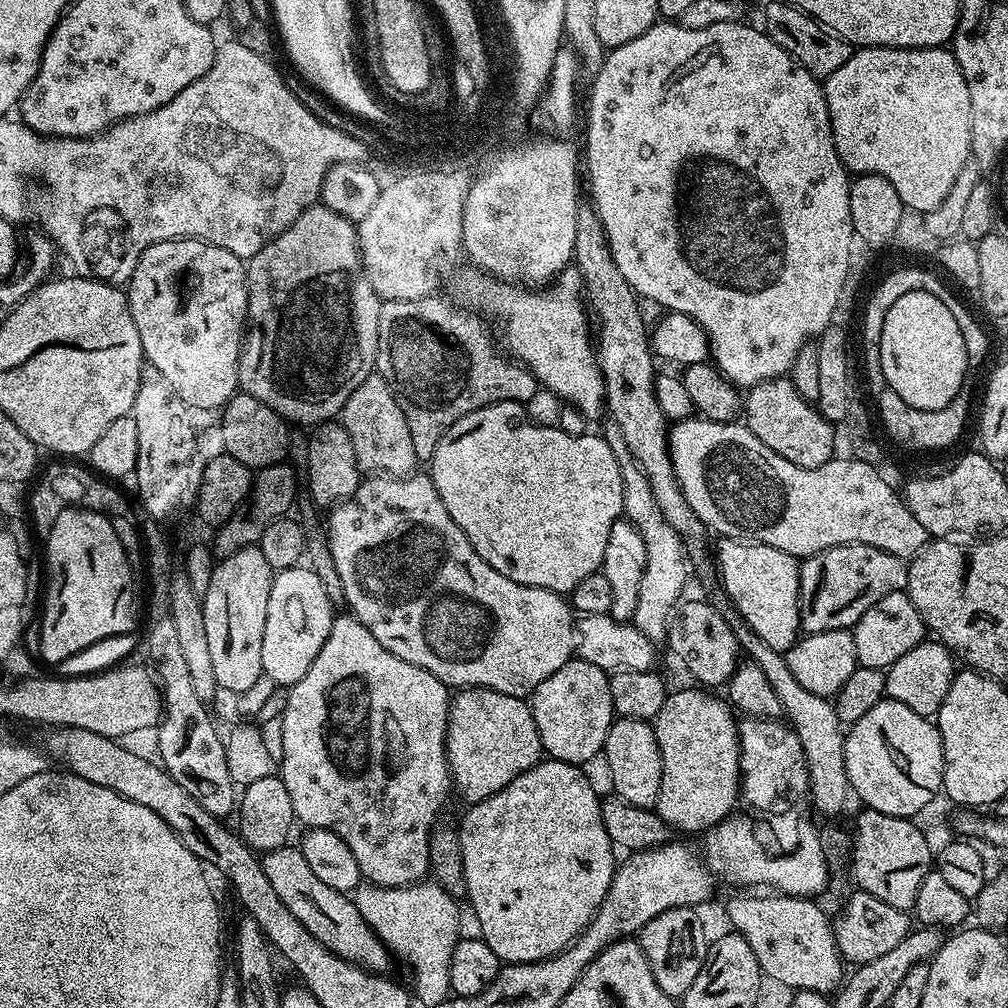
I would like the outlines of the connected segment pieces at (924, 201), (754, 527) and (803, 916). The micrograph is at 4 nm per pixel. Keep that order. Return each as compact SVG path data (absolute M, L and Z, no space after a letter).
M856 50L822 83L834 146L849 173L884 176L898 190L905 209L921 214L935 210L972 154L970 90L956 55L950 50Z
M703 418L675 421L668 433L668 453L672 459L674 474L678 478L686 502L694 510L694 514L698 514L698 518L704 523L705 529L712 531L713 528L718 534L717 537L730 540L747 540L757 544L774 546L774 550L782 550L786 554L797 558L807 558L819 552L825 552L828 548L842 546L843 544L865 544L866 546L874 546L878 550L886 550L905 562L911 561L912 557L917 556L923 550L925 544L929 543L930 537L926 526L922 526L922 522L918 522L918 518L914 518L914 514L910 514L903 495L897 489L895 492L891 488L893 485L879 475L874 470L874 466L855 458L850 460L833 458L817 468L794 466L794 462L786 462L786 458L782 458L782 454L774 454L774 450L770 450L770 446L758 442L758 438L743 423L719 424L713 420Z
M783 894L768 895L772 896L732 896L728 900L728 916L732 919L731 927L739 932L742 938L746 938L746 942L750 942L750 950L754 950L754 958L758 958L758 966L760 967L761 973L763 973L767 979L769 976L770 979L777 980L782 987L788 988L787 990L812 990L814 992L823 992L825 994L835 993L845 979L846 964L836 945L836 933L830 916L828 920L827 914L816 905L817 901L815 899L806 896L786 896Z

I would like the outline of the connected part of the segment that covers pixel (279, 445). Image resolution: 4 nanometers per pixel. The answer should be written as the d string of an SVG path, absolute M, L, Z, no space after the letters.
M240 390L229 398L219 416L223 451L238 462L242 462L250 470L266 468L269 464L279 464L285 459L289 429L282 417L273 408L266 406L266 402L258 402L258 398Z

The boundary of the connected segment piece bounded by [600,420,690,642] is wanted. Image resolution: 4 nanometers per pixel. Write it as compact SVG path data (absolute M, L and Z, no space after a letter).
M608 420L605 421L605 426L600 430L600 434L610 450L614 450L614 458L618 458L618 466L622 470L623 519L631 520L639 528L642 538L646 542L646 574L642 574L642 590L638 590L638 606L634 623L639 632L646 634L646 638L650 638L654 642L664 642L668 639L668 621L685 595L685 593L683 594L684 583L688 580L688 572L690 576L686 548L658 510L658 506L654 502L654 494L650 490L650 482L637 464L634 454L630 454L630 446L626 446L626 438L622 438L622 430L618 430L618 426Z

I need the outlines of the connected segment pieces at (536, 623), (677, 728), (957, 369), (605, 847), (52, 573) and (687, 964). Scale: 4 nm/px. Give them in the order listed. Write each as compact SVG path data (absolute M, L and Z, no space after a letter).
M383 474L369 475L361 479L358 490L353 496L341 500L327 513L329 516L328 524L326 520L326 537L338 576L341 578L342 590L345 592L344 604L352 607L349 608L351 615L360 620L362 626L366 626L366 630L370 630L370 634L374 634L374 638L378 638L378 642L382 642L382 646L390 650L390 654L402 658L402 662L410 662L414 666L422 666L422 670L430 670L430 674L434 674L434 678L447 684L449 689L489 688L511 696L531 697L533 690L542 682L546 682L546 678L550 678L554 670L562 670L562 666L566 666L566 662L573 659L578 635L574 609L561 593L551 592L545 588L522 586L498 574L498 570L494 570L494 566L490 566L490 562L486 562L478 554L478 550L470 546L470 538L466 538L462 530L458 530L458 522L454 522L454 518L446 514L446 506L442 506L442 498L438 498L438 490L434 486L431 475L420 475L413 474L403 478Z
M691 687L669 694L654 721L662 750L662 790L654 811L669 829L704 834L729 819L736 800L738 804L740 730L733 709L721 697L720 701L711 691Z
M921 290L902 294L902 298L898 298L898 302L894 302L894 306L886 311L881 332L880 366L883 383L898 394L903 402L908 402L918 410L942 410L958 394L959 388L966 382L967 376L964 375L970 372L966 347L954 314L950 314L946 302L942 302L935 291Z
M541 759L540 763L530 770L518 774L518 778L510 782L510 786L498 790L498 794L471 805L467 809L468 813L461 818L460 824L458 823L468 892L466 900L467 903L472 903L472 912L480 923L479 935L488 943L490 950L498 954L498 958L504 964L533 964L539 960L549 960L551 956L557 956L559 952L563 952L592 921L594 914L602 906L602 898L606 898L606 890L610 890L612 875L618 867L618 856L615 856L617 853L614 851L612 839L607 836L603 826L603 816L600 813L601 797L596 797L596 788L588 781L584 771L583 767L567 764L561 760Z
M94 513L93 516L83 516L82 514L65 514L58 521L58 526L52 531L52 566L46 570L48 577L48 593L44 596L44 613L39 617L42 622L42 650L39 654L41 661L45 660L51 666L57 666L64 659L71 655L78 654L88 646L93 646L96 642L101 642L104 638L110 638L114 635L126 635L131 633L136 627L136 596L132 593L132 576L134 569L128 564L128 559L124 553L122 542L114 530L111 519L102 513Z
M695 907L671 908L658 914L658 918L650 918L638 934L639 946L646 954L646 962L650 962L658 986L673 998L682 998L686 990L690 990L694 978L698 978L698 970L702 970L708 957L710 936L704 933L704 924L696 917L696 912Z

